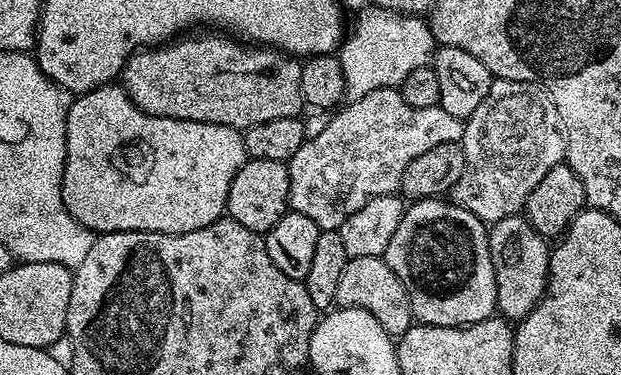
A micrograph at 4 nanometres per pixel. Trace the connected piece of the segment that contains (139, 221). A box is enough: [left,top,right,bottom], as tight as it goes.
[61,83,249,233]

